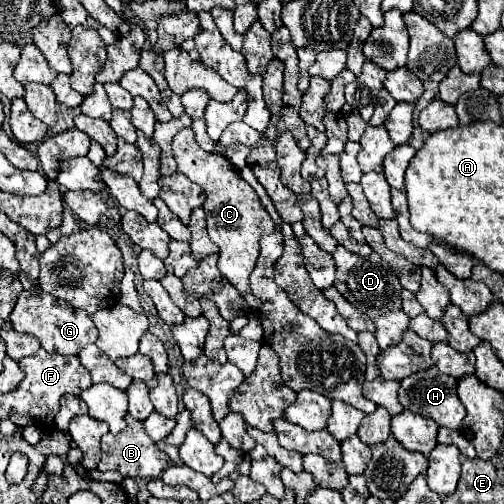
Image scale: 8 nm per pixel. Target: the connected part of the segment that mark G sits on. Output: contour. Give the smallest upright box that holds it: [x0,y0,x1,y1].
[10,289,98,355]

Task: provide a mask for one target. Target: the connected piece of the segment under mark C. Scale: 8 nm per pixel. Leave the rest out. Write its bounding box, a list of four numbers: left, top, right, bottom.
[174,149,274,309]

